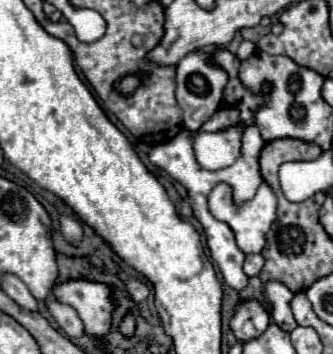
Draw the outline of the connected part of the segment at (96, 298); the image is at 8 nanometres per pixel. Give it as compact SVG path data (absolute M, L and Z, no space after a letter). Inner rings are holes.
M87 279L70 280L57 285L62 287L60 301L65 301L80 315L86 335L104 337L110 331L114 303L110 301L108 285L88 283Z

